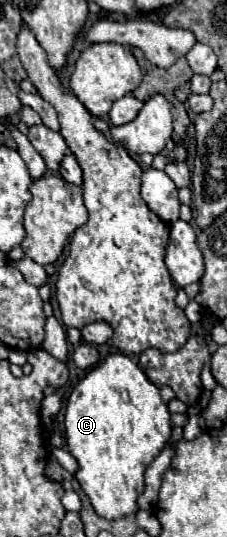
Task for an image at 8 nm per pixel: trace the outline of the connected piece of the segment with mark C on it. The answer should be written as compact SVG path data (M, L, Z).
M111 353L77 383L69 397L65 437L69 453L79 463L75 477L89 495L93 509L105 519L119 519L137 511L137 497L143 493L143 473L167 445L169 435L169 409L161 401L159 389L147 379L143 369L123 353Z

